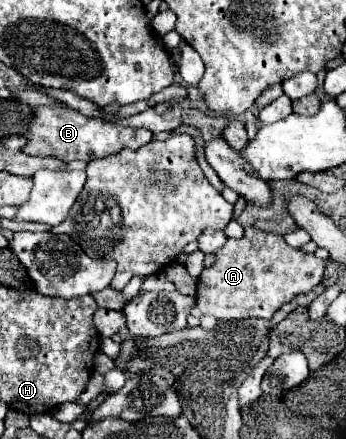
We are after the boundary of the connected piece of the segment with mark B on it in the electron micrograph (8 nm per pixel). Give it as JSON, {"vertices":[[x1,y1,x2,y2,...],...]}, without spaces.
{"vertices":[[39,105,39,107,35,107,33,117,31,117,23,137,27,139,27,143,23,147,23,153,27,153,27,155,53,157,53,159,61,159,65,163,69,163,69,161,89,163,93,159,115,155,125,147,139,149,151,141,153,133,145,127,135,129,135,127,123,127,117,123,109,123,109,121,103,121,97,117,85,117,79,111,65,107,65,105,57,105,57,107]]}

